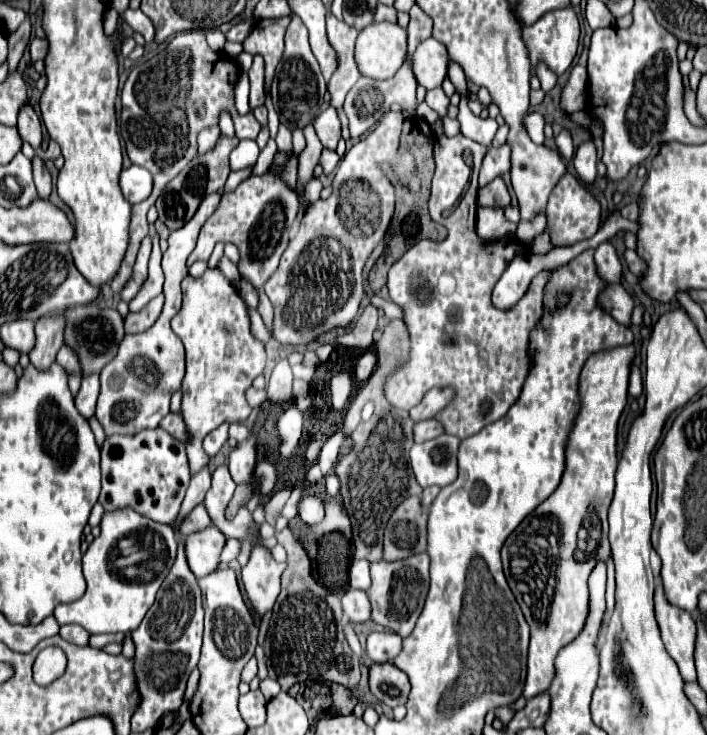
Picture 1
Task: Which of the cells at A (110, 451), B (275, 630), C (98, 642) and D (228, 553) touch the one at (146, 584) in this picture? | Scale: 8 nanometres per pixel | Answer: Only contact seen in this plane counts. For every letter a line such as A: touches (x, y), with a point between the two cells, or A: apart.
A: touches (140, 514)
B: apart
C: touches (107, 633)
D: apart

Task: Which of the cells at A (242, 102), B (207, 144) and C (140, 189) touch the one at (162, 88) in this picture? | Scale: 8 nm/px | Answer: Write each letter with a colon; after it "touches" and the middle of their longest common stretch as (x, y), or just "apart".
A: touches (234, 97)
B: touches (199, 134)
C: touches (152, 178)

